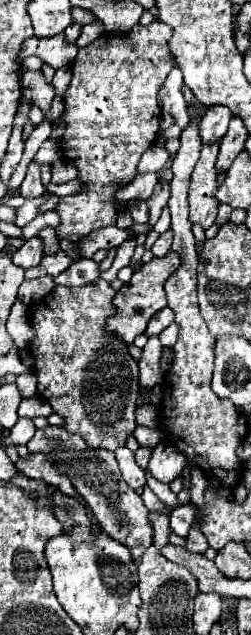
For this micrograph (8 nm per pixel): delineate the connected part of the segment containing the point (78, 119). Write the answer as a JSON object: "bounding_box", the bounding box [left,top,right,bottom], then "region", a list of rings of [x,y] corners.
{"bounding_box":[56,18,174,242],"region":[[[158,18],[148,26],[136,24],[128,34],[102,34],[96,42],[78,50],[76,60],[72,62],[72,80],[66,88],[66,134],[60,140],[62,154],[72,160],[78,168],[78,180],[82,180],[88,190],[76,196],[68,196],[70,204],[58,204],[56,212],[60,214],[58,238],[66,238],[70,242],[82,240],[82,236],[92,234],[104,226],[116,224],[116,208],[114,208],[114,192],[134,180],[136,166],[140,156],[152,146],[154,138],[160,130],[160,104],[158,90],[162,88],[166,76],[174,68],[172,56],[168,56],[168,38],[172,36],[172,28],[168,28]]]}

